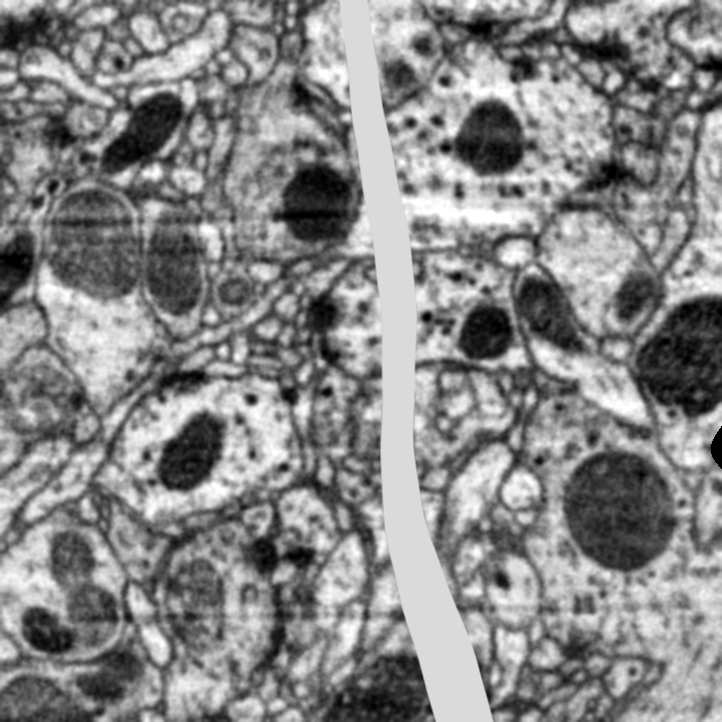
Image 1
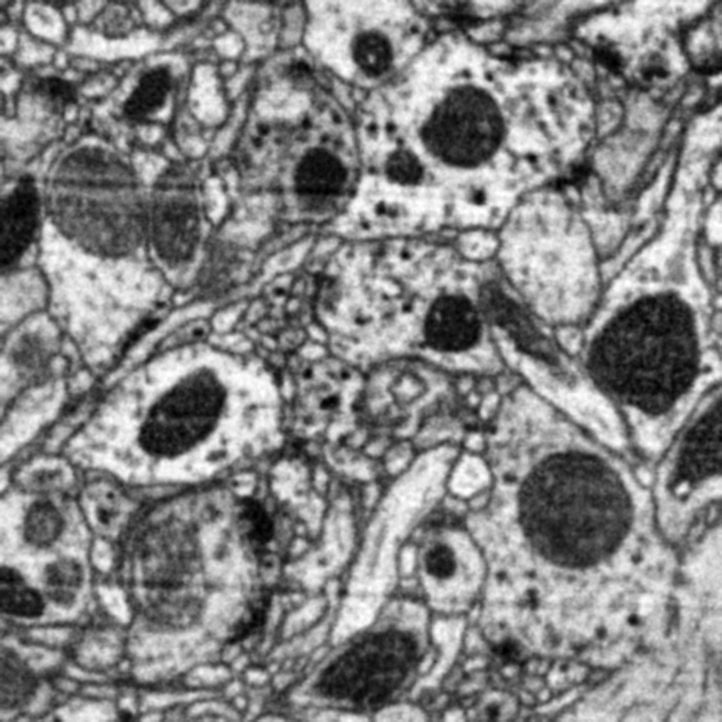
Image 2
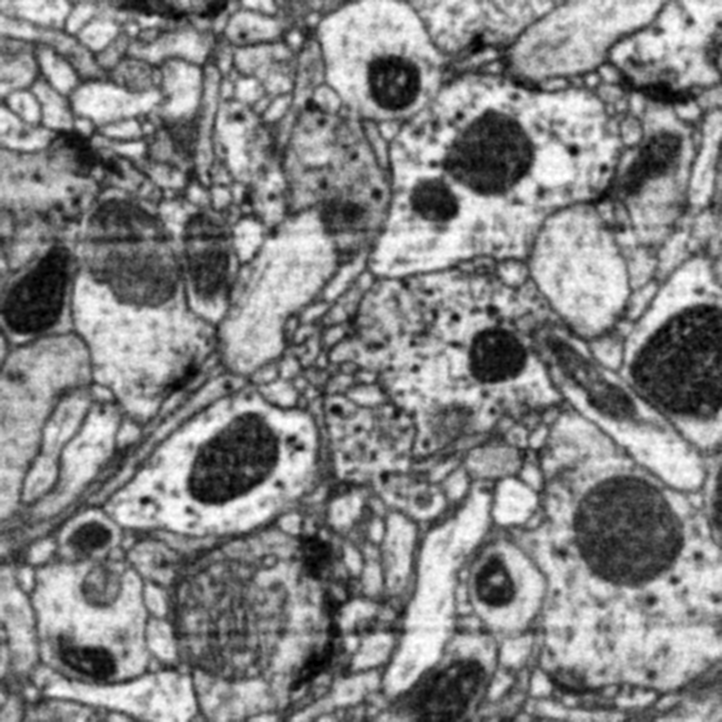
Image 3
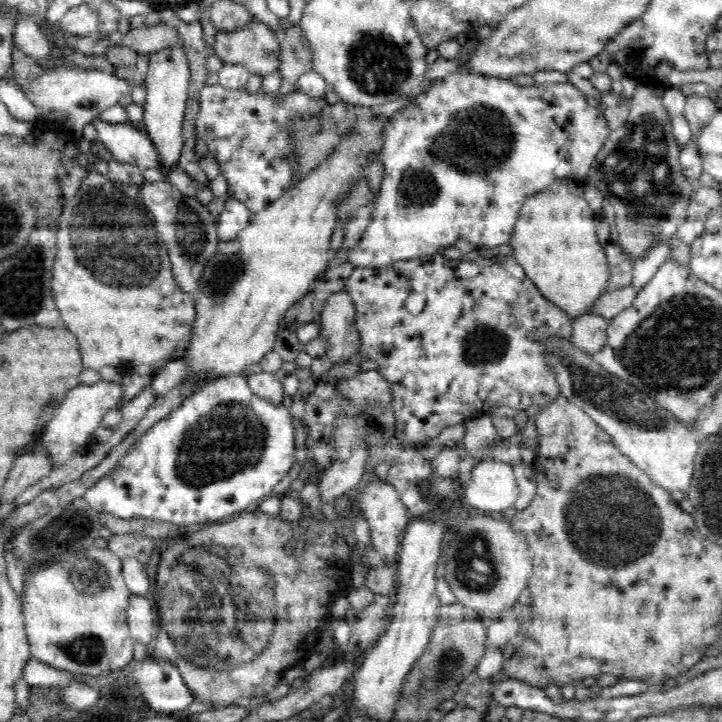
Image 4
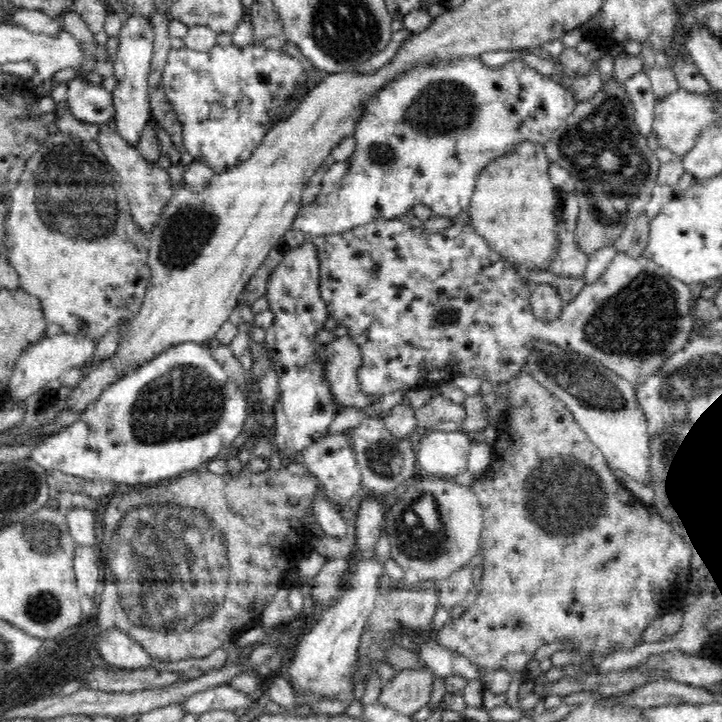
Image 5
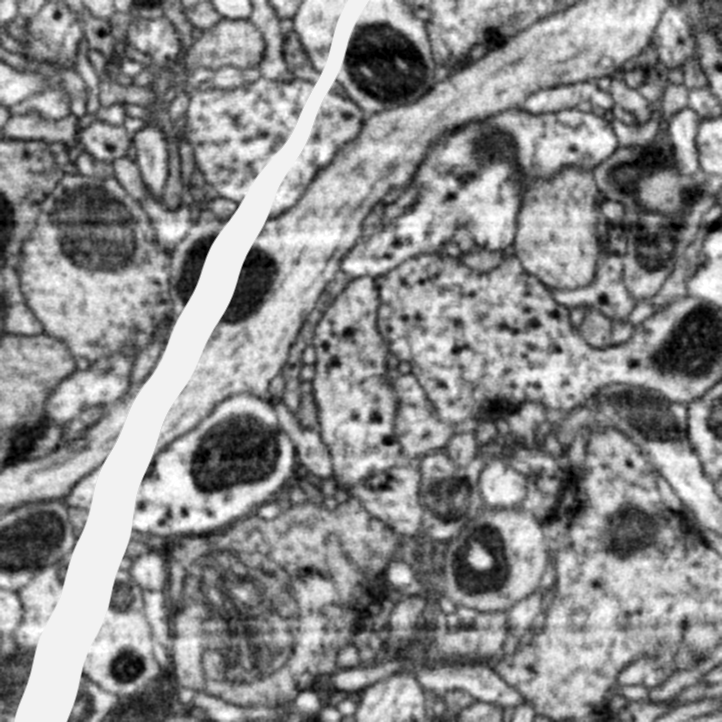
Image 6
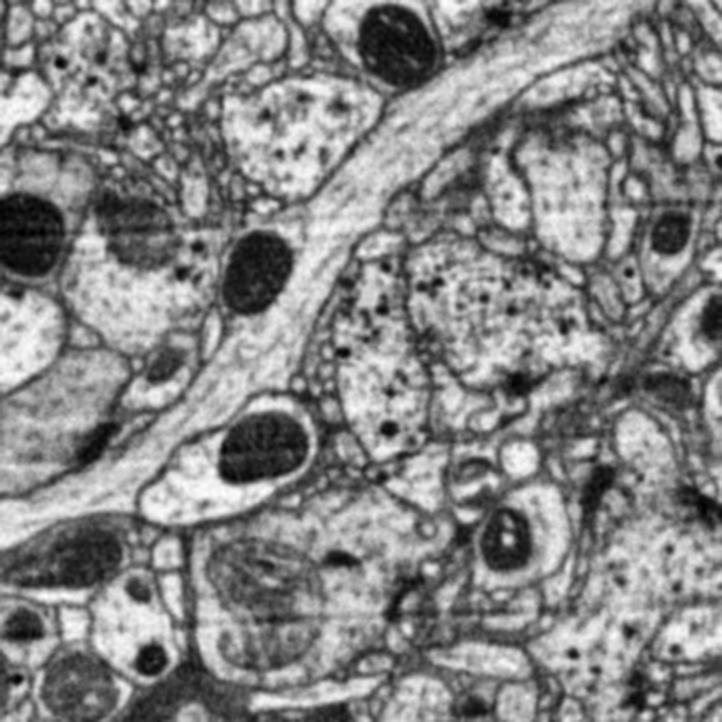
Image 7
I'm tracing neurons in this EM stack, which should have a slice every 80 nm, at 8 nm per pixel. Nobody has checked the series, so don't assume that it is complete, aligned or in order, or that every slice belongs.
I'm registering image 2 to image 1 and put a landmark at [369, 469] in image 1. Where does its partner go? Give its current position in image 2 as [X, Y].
[355, 446]

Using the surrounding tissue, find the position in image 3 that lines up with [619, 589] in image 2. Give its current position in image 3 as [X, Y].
[677, 605]

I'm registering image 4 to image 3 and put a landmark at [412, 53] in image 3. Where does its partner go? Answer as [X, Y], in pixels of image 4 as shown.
[398, 39]

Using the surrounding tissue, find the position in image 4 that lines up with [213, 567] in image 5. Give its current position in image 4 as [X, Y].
[265, 606]

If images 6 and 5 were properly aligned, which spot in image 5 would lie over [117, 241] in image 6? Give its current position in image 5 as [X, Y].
[96, 204]

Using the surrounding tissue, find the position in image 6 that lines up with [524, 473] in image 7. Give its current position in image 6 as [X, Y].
[503, 494]

